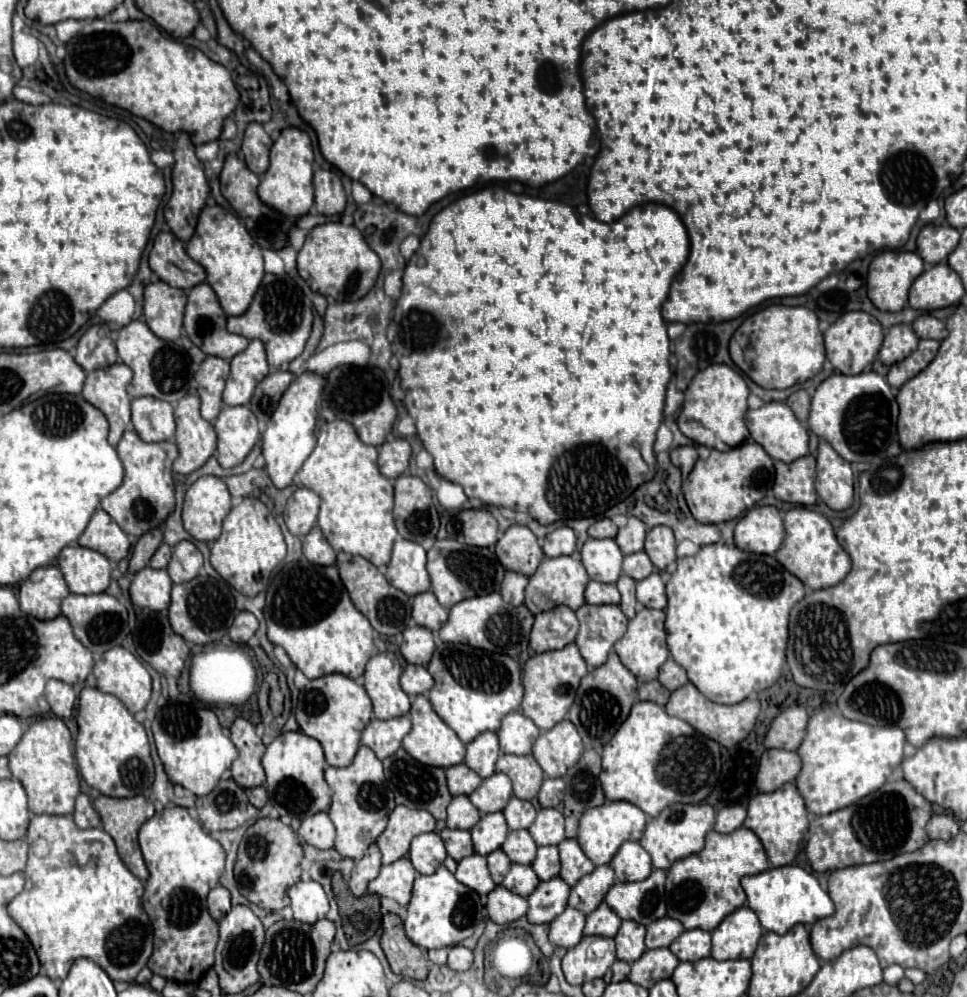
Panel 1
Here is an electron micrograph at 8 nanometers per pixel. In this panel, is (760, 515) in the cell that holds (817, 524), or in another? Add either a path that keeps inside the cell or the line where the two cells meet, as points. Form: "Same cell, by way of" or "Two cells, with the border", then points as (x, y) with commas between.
Two cells, with the border (776, 553), (778, 551), (778, 548), (780, 548), (780, 546), (782, 545), (783, 539), (785, 538), (784, 524)

